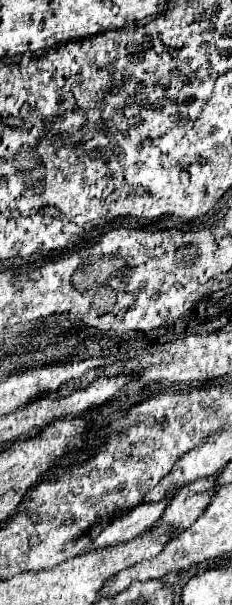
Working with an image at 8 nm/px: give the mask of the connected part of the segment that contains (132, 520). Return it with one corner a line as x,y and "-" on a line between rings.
169,490
161,502
145,502
139,508
133,508
129,514
115,520
111,524
111,528
107,526
103,530
103,536
97,536
95,542
91,544
91,548
121,544
125,540
131,540
131,538
143,534
147,528
151,528
155,524
155,520
159,520
159,516
163,516
163,508
167,506
167,500
171,496
173,496
173,492

